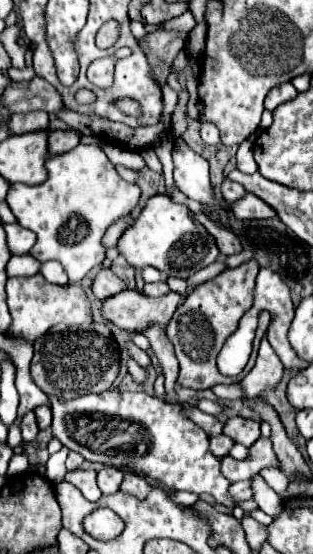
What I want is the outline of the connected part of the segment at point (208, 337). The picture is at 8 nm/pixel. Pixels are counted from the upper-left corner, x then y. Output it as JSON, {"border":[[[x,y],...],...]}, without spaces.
{"border":[[[255,259],[241,263],[235,269],[225,269],[223,273],[219,273],[215,279],[201,283],[199,287],[193,289],[191,295],[185,297],[185,301],[177,307],[177,311],[173,313],[173,321],[169,321],[167,325],[167,337],[175,347],[175,355],[179,359],[181,371],[179,371],[179,379],[177,383],[181,387],[191,387],[191,389],[209,389],[217,383],[237,383],[241,377],[245,377],[245,373],[251,371],[251,367],[255,365],[255,357],[257,357],[257,349],[259,349],[259,341],[265,335],[267,327],[269,327],[269,313],[263,311],[259,315],[259,327],[257,327],[257,335],[255,335],[255,345],[253,345],[253,353],[249,359],[249,365],[243,369],[241,375],[237,377],[223,377],[217,371],[215,359],[225,343],[225,339],[237,331],[239,327],[239,319],[243,317],[243,313],[247,309],[251,309],[253,305],[253,283],[257,277],[259,265]]]}

